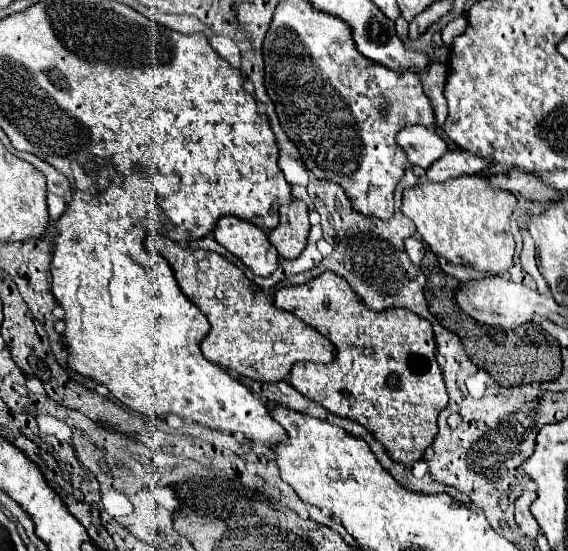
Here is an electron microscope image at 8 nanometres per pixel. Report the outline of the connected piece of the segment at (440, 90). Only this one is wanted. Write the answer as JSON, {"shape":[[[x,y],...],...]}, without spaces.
{"shape":[[[432,61],[428,71],[420,75],[424,93],[432,101],[432,107],[434,107],[434,113],[436,113],[436,127],[442,127],[444,121],[446,121],[446,115],[448,115],[446,97],[444,97],[446,75],[448,75],[448,67],[444,63],[436,63],[436,61]]]}

